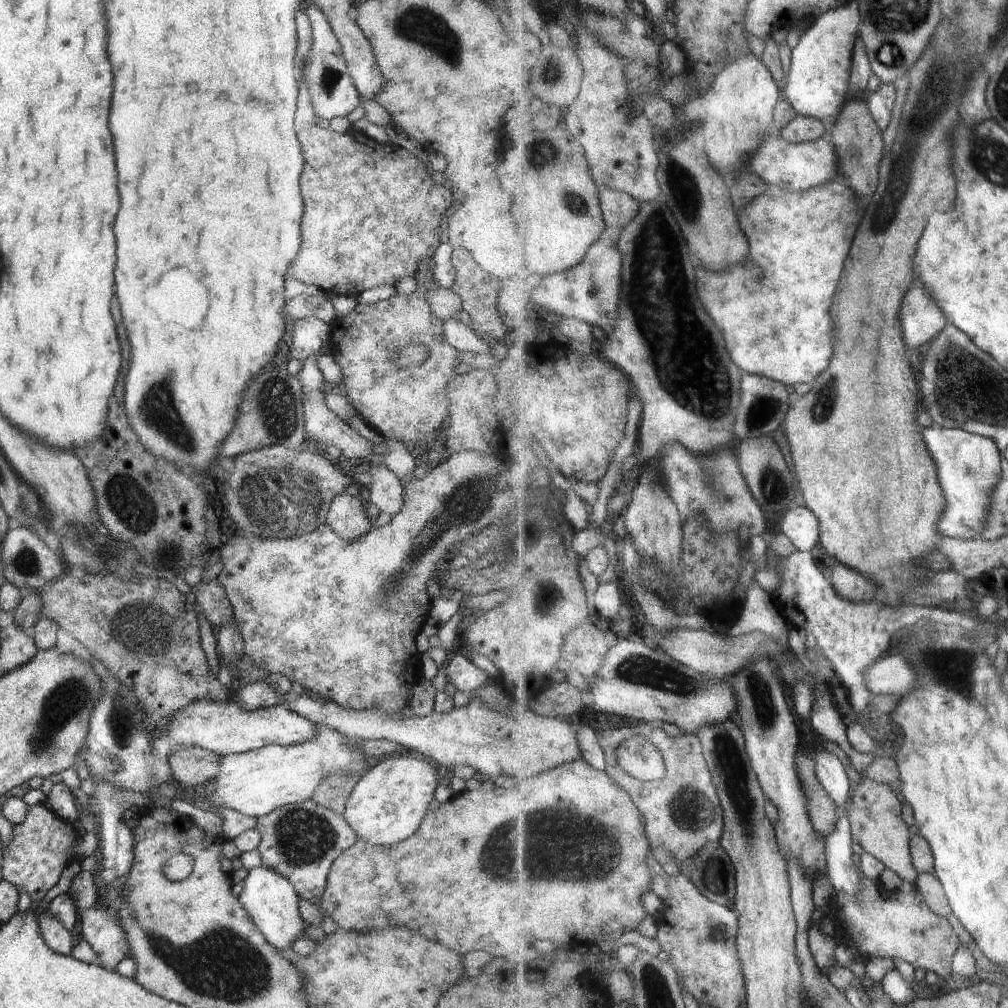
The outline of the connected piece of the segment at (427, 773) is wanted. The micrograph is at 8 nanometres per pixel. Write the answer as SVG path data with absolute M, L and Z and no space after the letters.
M413 752L390 755L388 760L372 766L356 782L342 816L358 839L378 846L398 844L420 828L440 779L441 770L430 766L421 755Z

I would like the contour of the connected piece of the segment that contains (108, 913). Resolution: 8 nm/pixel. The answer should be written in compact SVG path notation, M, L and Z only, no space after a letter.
M112 908L79 909L77 914L78 931L96 954L96 964L116 967L128 955L128 940Z

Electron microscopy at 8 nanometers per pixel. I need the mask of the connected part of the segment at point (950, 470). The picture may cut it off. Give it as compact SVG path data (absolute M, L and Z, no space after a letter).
M926 428L924 438L938 464L940 482L948 498L946 514L940 520L940 532L946 537L962 540L982 539L992 510L994 488L1004 476L1004 462L998 443L988 436L960 428Z

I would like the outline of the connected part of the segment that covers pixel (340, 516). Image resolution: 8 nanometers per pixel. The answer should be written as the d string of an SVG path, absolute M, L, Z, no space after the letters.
M348 494L336 495L332 499L325 523L344 540L358 540L372 528L362 502Z

